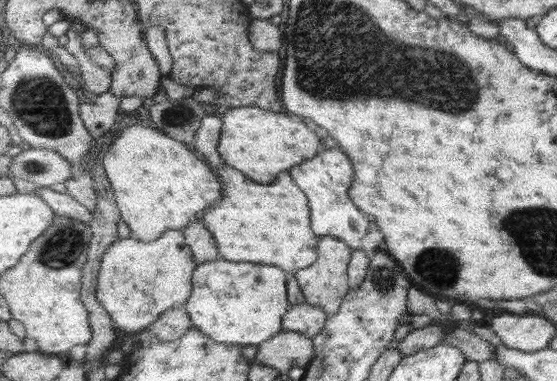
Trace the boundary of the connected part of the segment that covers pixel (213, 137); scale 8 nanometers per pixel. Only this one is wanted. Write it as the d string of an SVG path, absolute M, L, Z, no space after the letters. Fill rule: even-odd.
M213 115L203 118L201 127L197 130L194 141L197 152L208 162L213 169L225 165L225 160L219 151L223 120Z

